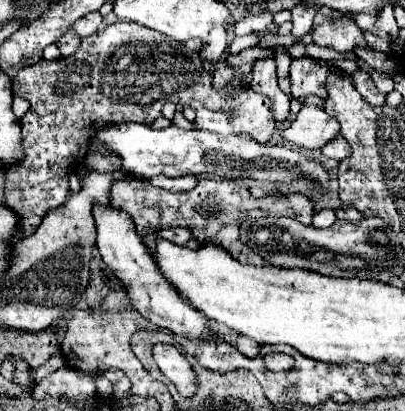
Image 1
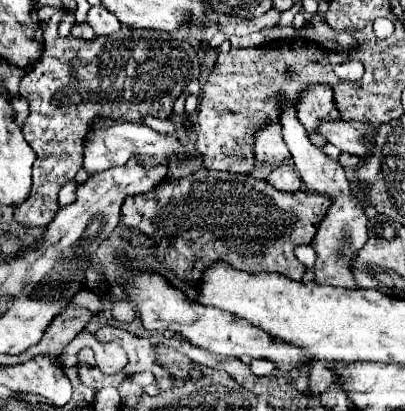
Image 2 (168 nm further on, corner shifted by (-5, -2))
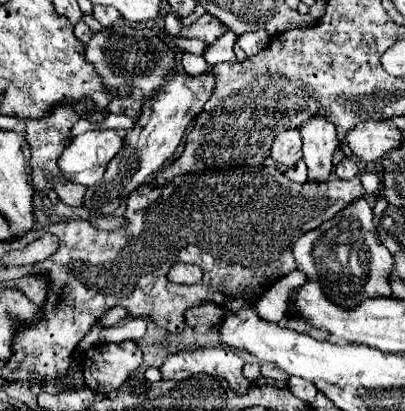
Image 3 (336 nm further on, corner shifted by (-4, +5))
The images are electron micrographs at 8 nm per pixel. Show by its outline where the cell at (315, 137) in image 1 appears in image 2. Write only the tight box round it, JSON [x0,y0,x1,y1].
[316,121,372,157]

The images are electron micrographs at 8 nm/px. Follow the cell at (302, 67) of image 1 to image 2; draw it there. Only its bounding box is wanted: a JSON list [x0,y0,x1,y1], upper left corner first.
[296,83,340,145]

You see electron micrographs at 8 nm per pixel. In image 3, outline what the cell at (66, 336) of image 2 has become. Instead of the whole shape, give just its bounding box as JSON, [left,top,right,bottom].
[15,275,47,304]

